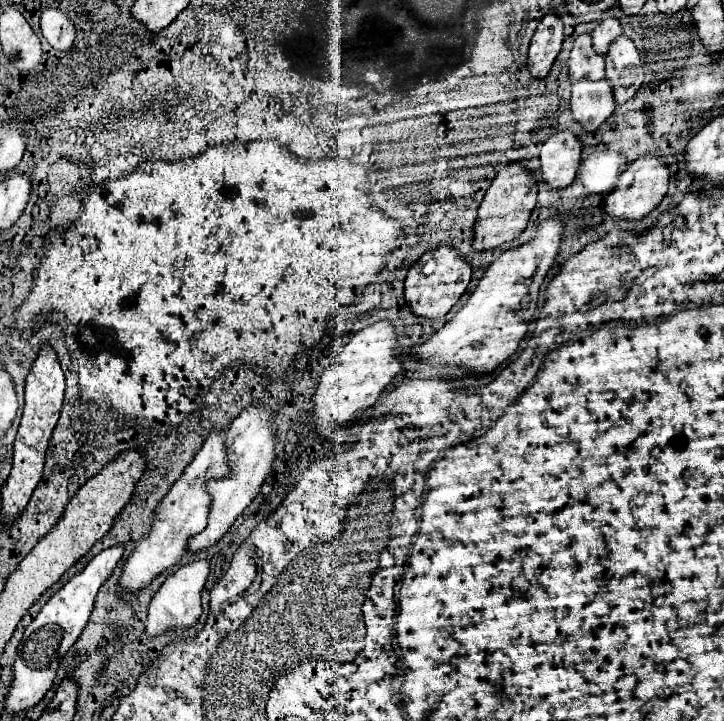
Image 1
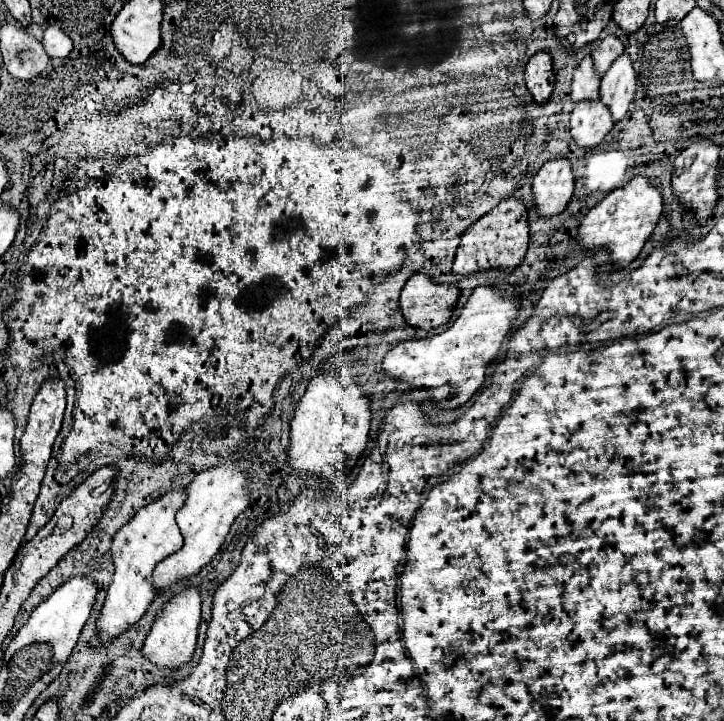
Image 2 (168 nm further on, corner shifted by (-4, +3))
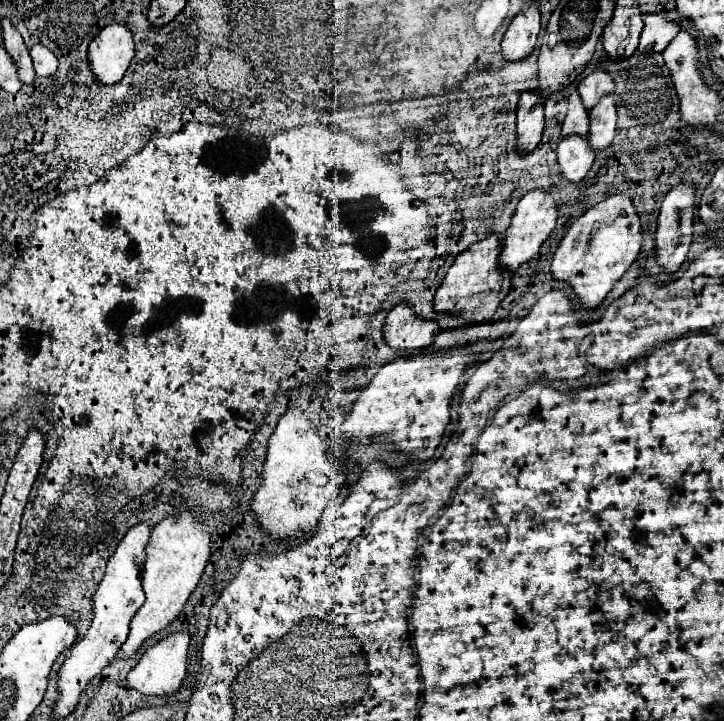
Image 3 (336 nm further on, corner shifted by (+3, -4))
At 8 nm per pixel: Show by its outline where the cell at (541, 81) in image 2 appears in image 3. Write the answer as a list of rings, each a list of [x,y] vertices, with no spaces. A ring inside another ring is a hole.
[[[524,92],[518,102],[516,110],[516,132],[518,142],[516,150],[518,154],[530,154],[542,138],[544,130],[544,100],[538,96],[538,92]]]

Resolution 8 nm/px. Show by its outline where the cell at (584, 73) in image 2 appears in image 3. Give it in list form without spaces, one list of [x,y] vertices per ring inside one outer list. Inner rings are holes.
[[[574,92],[568,100],[568,114],[566,114],[566,120],[562,122],[562,138],[566,136],[586,136],[588,134],[588,128],[590,128],[590,118],[588,118],[588,112],[586,108],[582,106],[582,100],[578,96],[578,92]]]

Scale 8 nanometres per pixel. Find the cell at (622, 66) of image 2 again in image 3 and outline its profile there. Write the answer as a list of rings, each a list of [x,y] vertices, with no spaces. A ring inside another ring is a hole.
[[[604,96],[590,112],[588,144],[594,152],[600,152],[612,144],[616,134],[616,104],[612,96]]]

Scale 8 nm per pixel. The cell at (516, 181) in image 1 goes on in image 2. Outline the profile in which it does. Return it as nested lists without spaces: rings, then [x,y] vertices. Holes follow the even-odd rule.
[[[511,195],[503,199],[495,209],[479,217],[461,237],[455,261],[453,261],[453,271],[467,275],[467,273],[477,273],[483,269],[491,267],[505,267],[505,269],[515,269],[527,251],[529,245],[529,215],[525,203]]]

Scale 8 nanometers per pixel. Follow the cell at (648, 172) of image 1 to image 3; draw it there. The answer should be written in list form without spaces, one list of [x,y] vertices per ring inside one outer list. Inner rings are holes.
[[[608,196],[586,214],[582,214],[564,234],[558,250],[552,258],[552,278],[568,282],[586,310],[594,310],[602,304],[612,286],[636,260],[642,244],[640,218],[628,196]]]

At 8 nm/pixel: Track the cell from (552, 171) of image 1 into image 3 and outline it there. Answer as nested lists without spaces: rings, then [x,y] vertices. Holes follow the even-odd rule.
[[[532,190],[532,192],[528,192],[518,202],[516,212],[512,216],[512,222],[510,222],[508,230],[504,232],[504,236],[502,236],[502,250],[500,250],[500,256],[498,256],[498,266],[502,270],[514,272],[524,262],[532,260],[538,254],[538,250],[544,244],[544,240],[554,230],[556,216],[558,216],[558,208],[556,208],[556,202],[552,200],[552,194],[550,192],[544,192],[544,190]]]

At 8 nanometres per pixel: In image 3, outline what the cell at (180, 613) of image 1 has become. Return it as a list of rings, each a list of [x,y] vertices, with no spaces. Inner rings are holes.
[[[170,634],[166,640],[160,640],[156,646],[150,646],[142,654],[136,668],[128,674],[128,678],[126,678],[128,684],[146,696],[166,696],[166,694],[178,692],[178,688],[186,676],[188,642],[190,642],[188,634]]]

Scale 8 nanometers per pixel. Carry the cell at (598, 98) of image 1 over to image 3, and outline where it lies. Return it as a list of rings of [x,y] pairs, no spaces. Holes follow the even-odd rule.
[[[568,136],[558,144],[558,172],[566,182],[580,182],[594,164],[594,152],[582,136]]]

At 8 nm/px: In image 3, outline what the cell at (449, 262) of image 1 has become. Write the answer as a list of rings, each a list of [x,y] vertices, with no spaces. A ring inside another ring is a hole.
[[[402,302],[388,312],[382,332],[386,344],[394,350],[424,350],[434,342],[440,326],[434,320],[420,320],[414,310]]]

